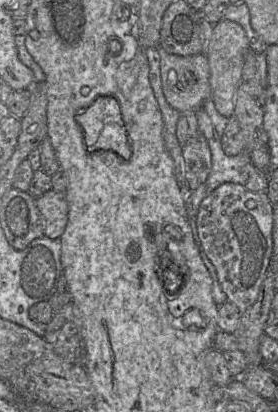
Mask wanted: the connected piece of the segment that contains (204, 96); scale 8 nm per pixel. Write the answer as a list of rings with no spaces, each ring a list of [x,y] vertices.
[[[162,52],[162,89],[178,112],[196,111],[211,97],[210,68],[205,54],[178,56]]]

